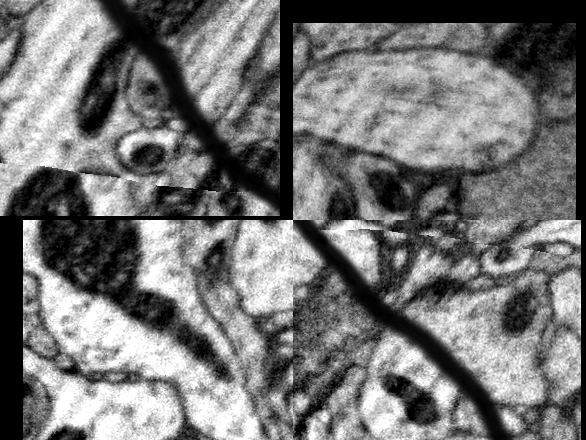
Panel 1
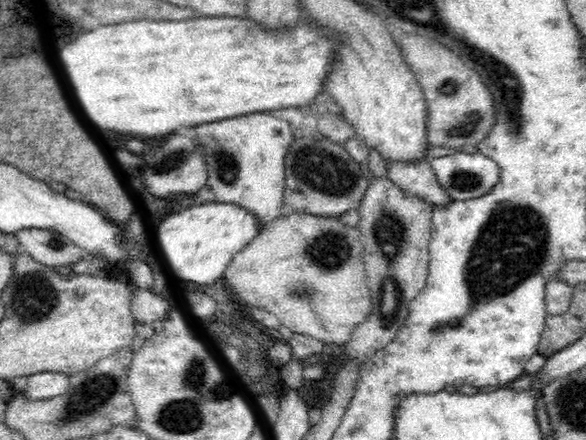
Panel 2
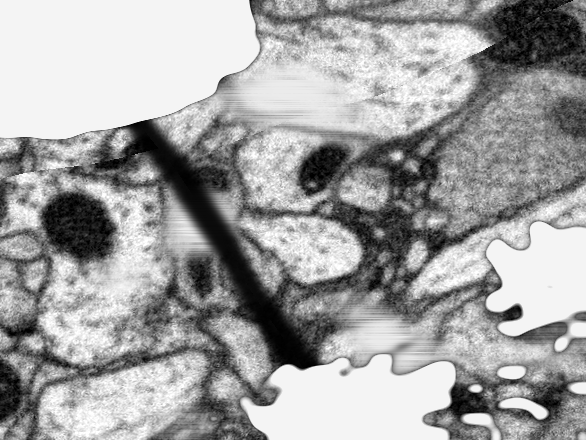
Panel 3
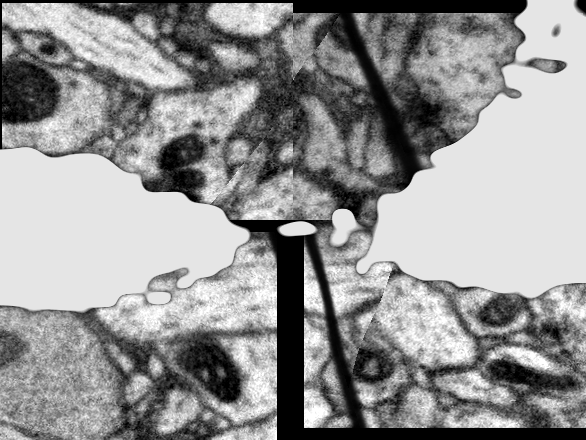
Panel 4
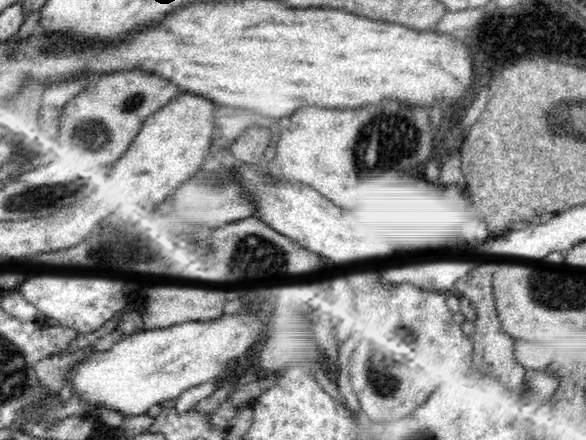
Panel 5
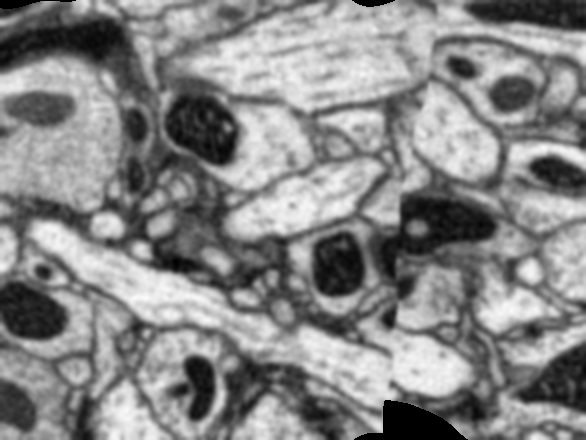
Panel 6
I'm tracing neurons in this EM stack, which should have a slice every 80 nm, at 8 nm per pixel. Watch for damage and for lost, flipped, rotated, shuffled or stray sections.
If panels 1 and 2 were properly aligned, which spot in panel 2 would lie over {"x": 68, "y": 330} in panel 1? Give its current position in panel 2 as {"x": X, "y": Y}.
{"x": 521, "y": 341}

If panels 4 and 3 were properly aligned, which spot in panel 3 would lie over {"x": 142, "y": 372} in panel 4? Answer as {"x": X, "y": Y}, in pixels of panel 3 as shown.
{"x": 406, "y": 149}

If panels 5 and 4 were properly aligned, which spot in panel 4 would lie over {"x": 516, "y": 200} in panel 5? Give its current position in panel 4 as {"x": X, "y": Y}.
{"x": 70, "y": 419}

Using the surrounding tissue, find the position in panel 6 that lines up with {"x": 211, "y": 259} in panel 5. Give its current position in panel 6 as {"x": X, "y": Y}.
{"x": 384, "y": 257}

